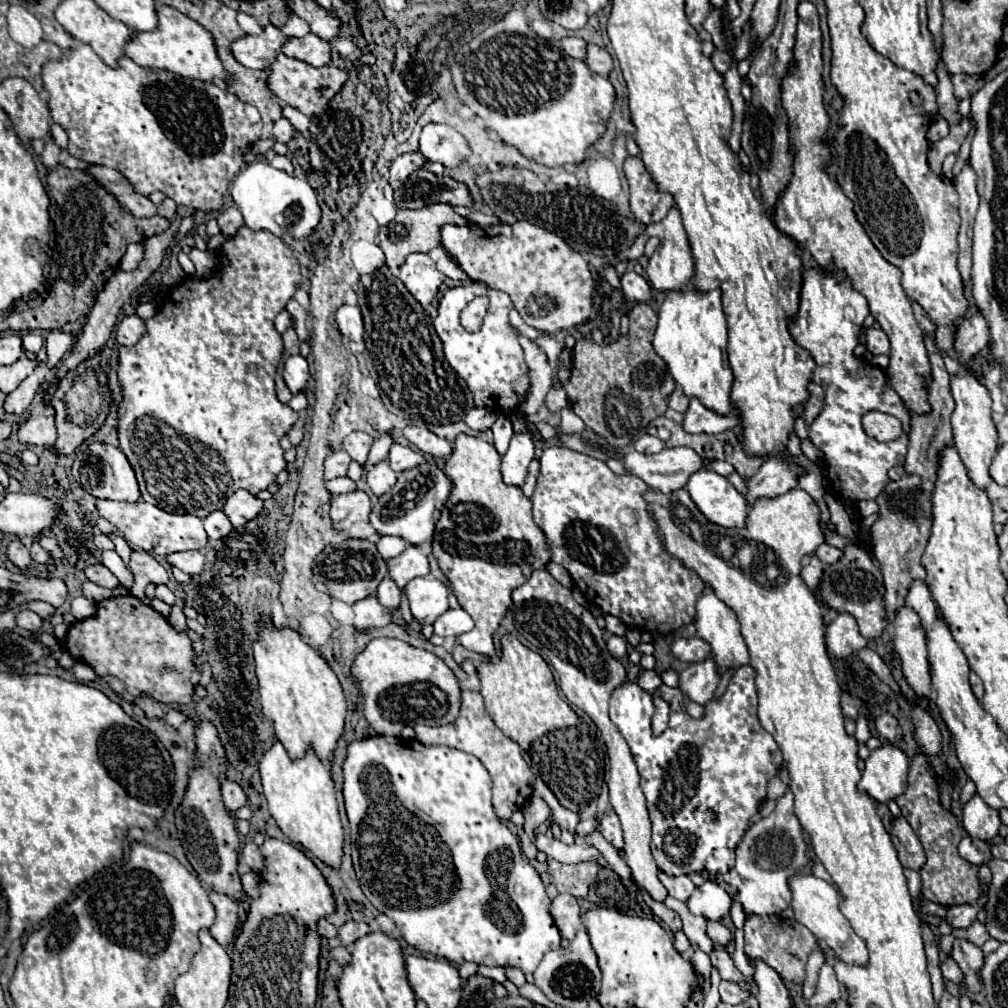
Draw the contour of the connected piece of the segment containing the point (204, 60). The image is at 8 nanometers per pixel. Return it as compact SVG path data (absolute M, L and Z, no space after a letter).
M157 4L157 30L153 32L133 32L133 36L125 42L125 56L129 56L135 64L145 68L161 68L185 78L197 80L223 80L227 76L213 44L213 36L199 26L189 16L179 10Z

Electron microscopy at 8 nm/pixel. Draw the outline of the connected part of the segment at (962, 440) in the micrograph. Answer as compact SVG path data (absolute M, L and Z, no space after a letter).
M969 370L967 376L953 376L951 378L951 392L955 398L955 410L951 416L953 426L953 440L955 448L969 472L969 478L975 486L987 488L991 482L989 464L997 454L997 430L991 418L991 394L985 384L979 380L979 370Z

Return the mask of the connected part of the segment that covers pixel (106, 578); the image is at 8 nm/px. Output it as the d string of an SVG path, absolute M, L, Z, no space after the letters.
M93 564L93 566L87 566L85 568L85 576L87 576L87 580L91 580L91 582L95 582L95 584L99 584L99 586L105 586L105 588L117 588L117 584L119 584L119 580L103 566L103 564Z

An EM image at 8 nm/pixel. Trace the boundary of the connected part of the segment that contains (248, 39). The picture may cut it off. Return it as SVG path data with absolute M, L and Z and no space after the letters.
M273 24L265 26L259 36L243 36L231 44L231 52L239 64L253 70L265 70L281 52L287 36Z

